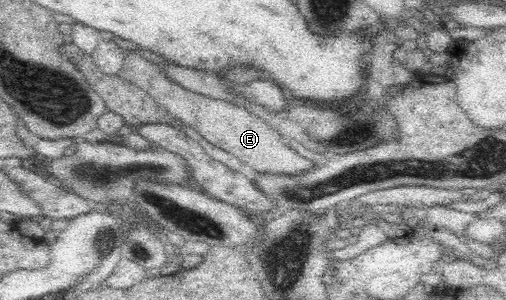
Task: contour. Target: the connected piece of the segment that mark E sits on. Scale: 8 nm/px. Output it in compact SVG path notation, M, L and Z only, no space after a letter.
M124 50L124 66L120 69L120 76L130 80L132 84L138 84L141 89L144 89L158 104L166 107L166 110L181 123L191 126L198 134L210 144L219 147L221 150L234 155L240 162L246 166L250 166L257 173L269 172L270 174L298 174L298 172L304 172L304 170L310 170L312 168L312 161L300 156L297 152L289 147L288 141L275 131L273 127L266 124L259 116L248 112L244 108L237 107L236 105L229 103L225 100L213 99L196 92L190 92L183 86L176 84L173 80L170 80L163 73L162 68L158 64L152 64L152 61L144 59L138 52L132 52L132 50Z

